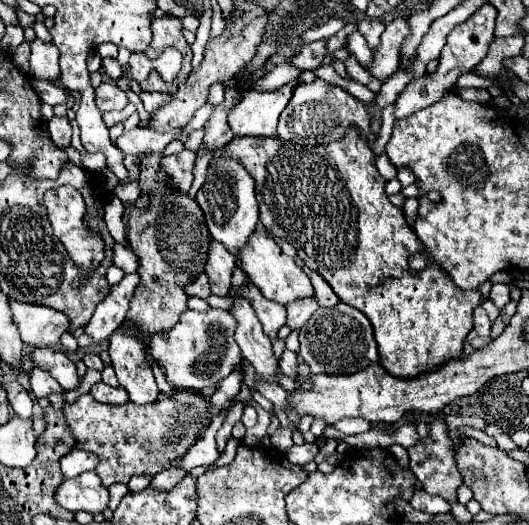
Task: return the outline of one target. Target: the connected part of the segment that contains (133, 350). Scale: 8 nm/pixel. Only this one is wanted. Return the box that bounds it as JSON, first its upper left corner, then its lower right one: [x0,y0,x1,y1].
[109,327,159,405]

